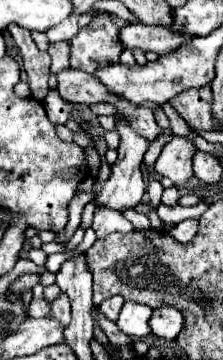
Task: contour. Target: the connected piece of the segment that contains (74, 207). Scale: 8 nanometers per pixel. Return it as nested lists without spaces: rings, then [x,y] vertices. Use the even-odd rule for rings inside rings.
[[[80,192],[80,196],[75,196],[71,202],[69,202],[69,222],[67,222],[67,226],[63,228],[63,232],[57,234],[57,240],[55,240],[55,242],[67,242],[67,240],[73,236],[73,232],[75,232],[77,226],[81,224],[81,212],[83,212],[85,204],[87,204],[89,200],[94,199],[95,195],[93,192]]]

